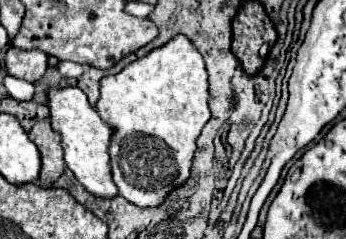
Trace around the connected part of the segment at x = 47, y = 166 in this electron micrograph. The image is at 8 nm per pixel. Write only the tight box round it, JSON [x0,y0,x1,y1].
[30,120,64,182]

